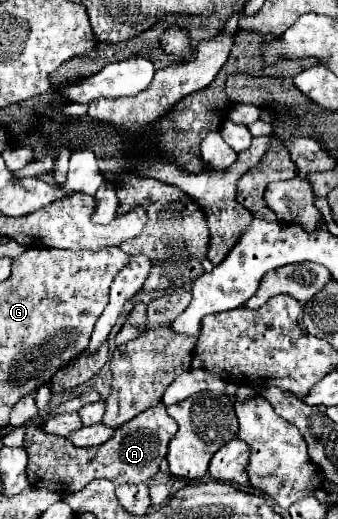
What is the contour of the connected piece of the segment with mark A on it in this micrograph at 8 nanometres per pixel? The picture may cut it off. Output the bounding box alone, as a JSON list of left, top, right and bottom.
[24,402,178,496]

